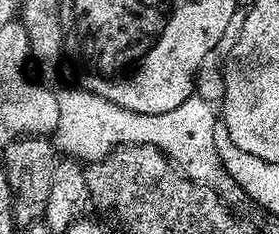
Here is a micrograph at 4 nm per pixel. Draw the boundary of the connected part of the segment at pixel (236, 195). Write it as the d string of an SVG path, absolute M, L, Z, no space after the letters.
M89 90L62 91L57 94L57 125L53 132L53 143L64 156L78 157L83 161L103 159L120 145L147 143L163 152L176 168L187 178L205 183L219 194L228 205L244 202L241 185L229 177L213 142L213 129L217 122L217 111L212 104L198 97L181 101L177 109L169 113L133 113L113 101L105 101Z

